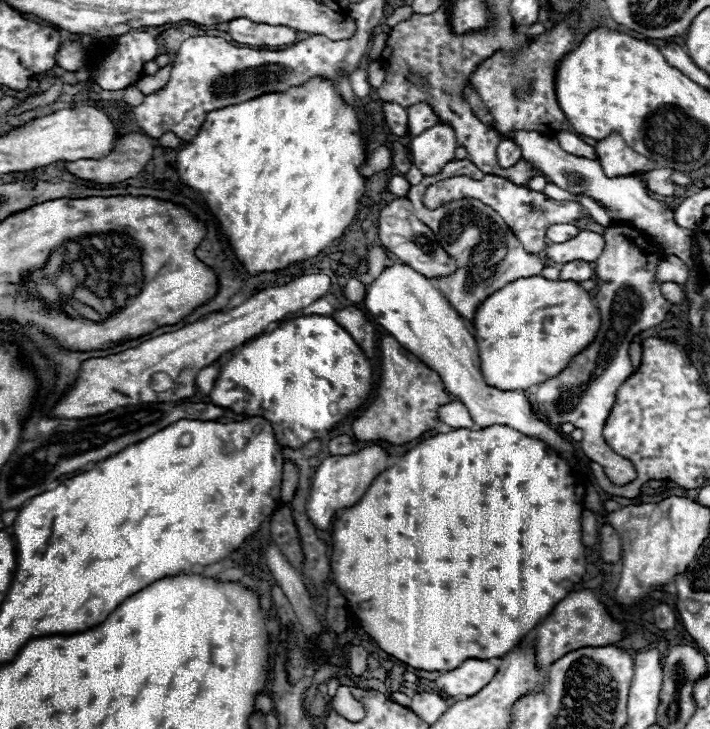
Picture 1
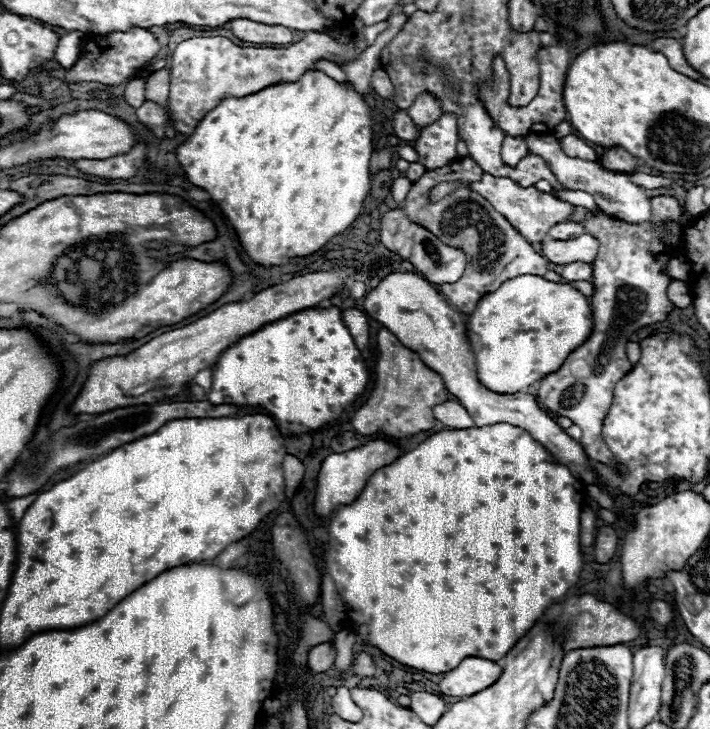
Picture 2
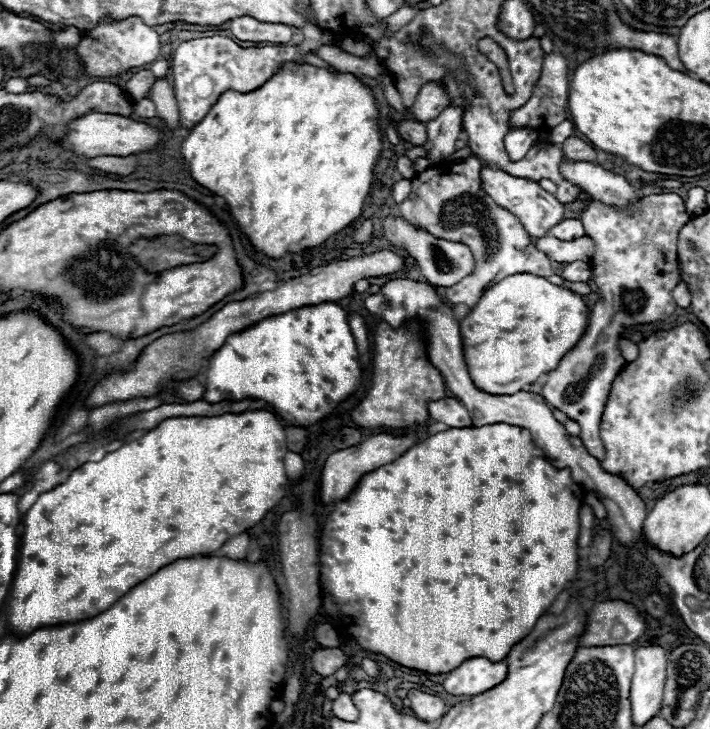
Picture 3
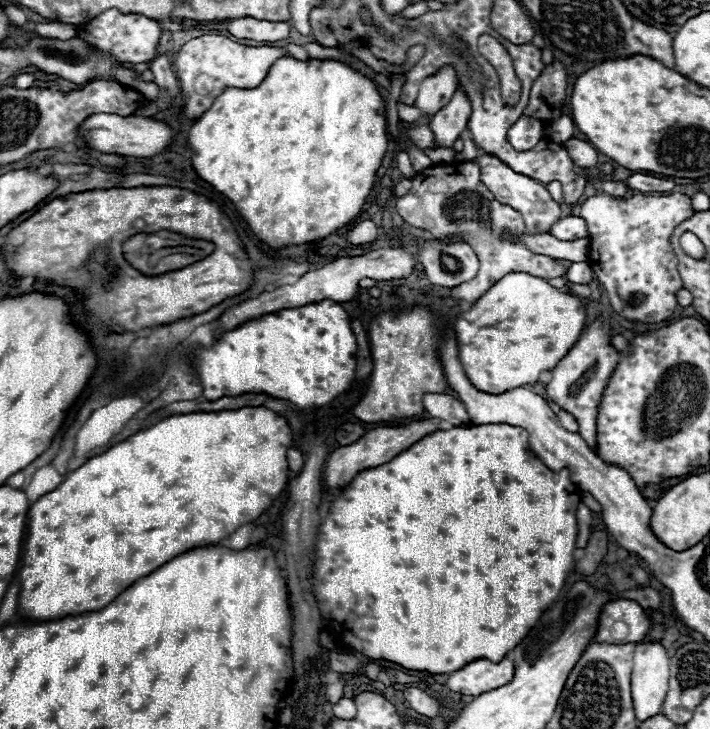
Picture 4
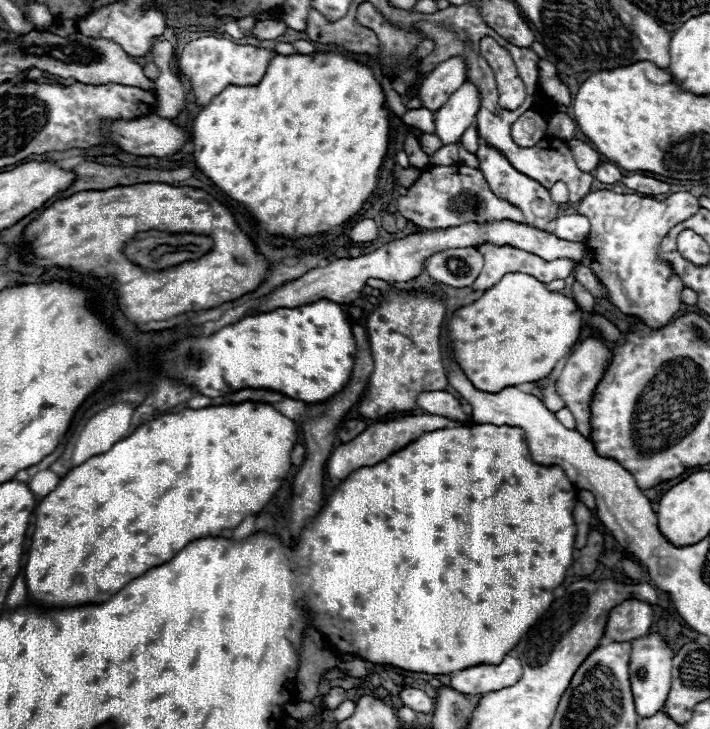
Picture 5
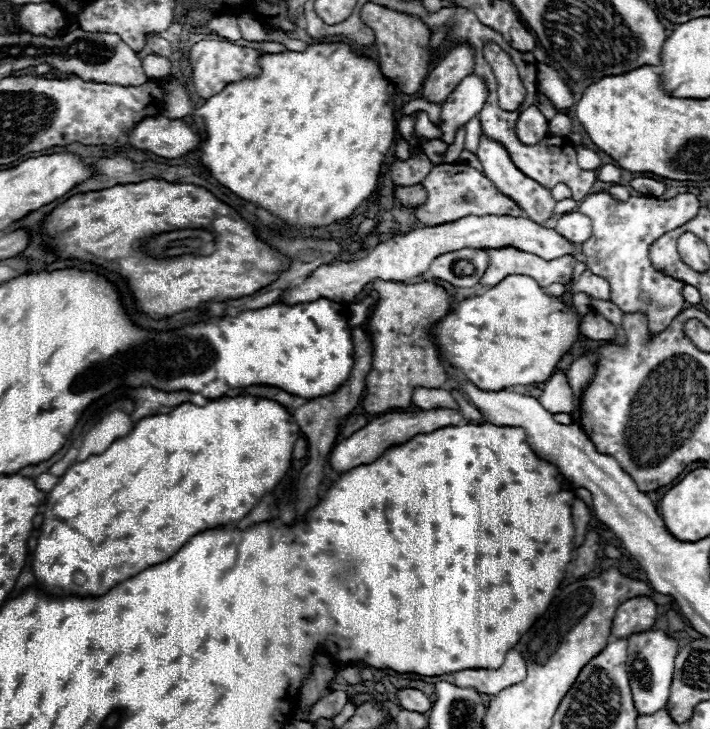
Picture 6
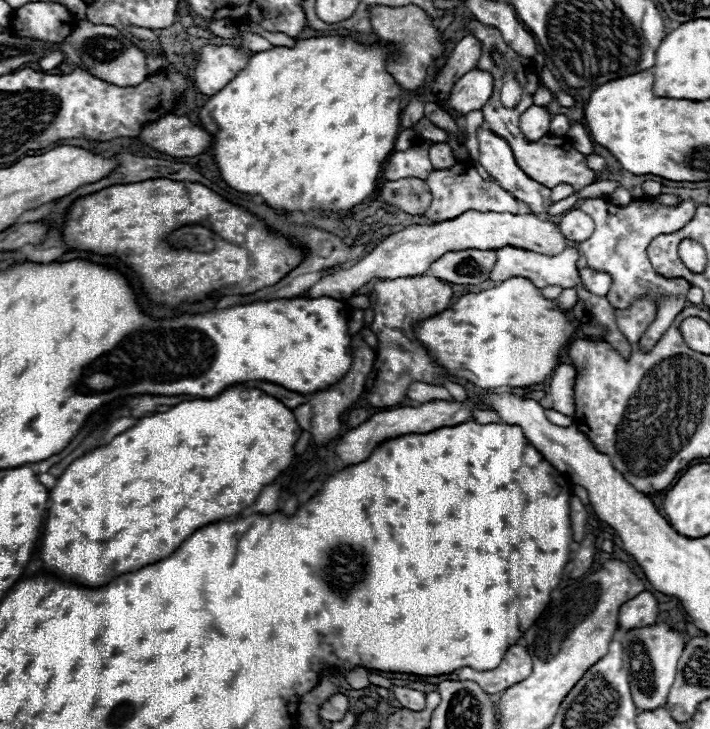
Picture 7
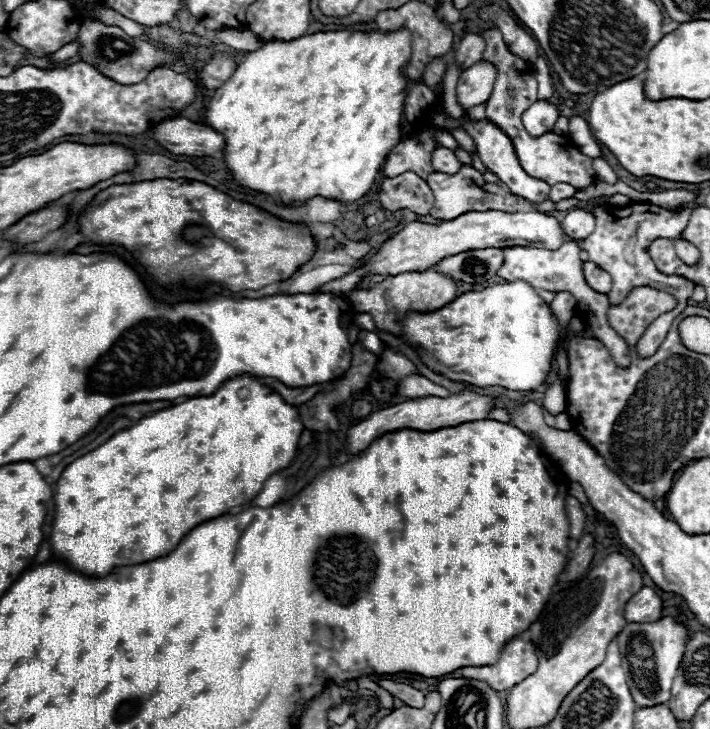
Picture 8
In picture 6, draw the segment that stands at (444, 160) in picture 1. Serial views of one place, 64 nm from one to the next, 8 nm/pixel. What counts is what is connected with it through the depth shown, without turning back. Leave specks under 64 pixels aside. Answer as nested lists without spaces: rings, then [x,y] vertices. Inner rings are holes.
[[[474,74],[466,76],[466,80],[462,80],[458,88],[454,88],[454,92],[446,98],[440,110],[442,122],[438,128],[442,130],[442,140],[446,144],[452,144],[458,128],[466,126],[466,122],[470,122],[482,110],[486,94],[488,90],[484,82]]]

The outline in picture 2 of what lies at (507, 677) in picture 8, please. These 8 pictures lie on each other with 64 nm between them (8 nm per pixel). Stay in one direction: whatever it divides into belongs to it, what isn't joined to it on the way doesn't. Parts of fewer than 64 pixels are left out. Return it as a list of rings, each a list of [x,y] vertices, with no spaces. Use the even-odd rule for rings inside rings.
[[[470,656],[462,660],[458,668],[446,672],[444,678],[438,682],[438,686],[446,696],[466,698],[494,684],[494,680],[498,680],[500,674],[502,674],[502,668],[496,662]]]

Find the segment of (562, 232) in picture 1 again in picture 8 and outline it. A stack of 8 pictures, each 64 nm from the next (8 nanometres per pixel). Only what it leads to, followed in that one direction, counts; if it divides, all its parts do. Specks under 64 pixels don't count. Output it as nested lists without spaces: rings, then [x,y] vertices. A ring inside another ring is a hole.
[[[580,208],[570,210],[560,224],[562,224],[562,232],[572,240],[584,240],[594,232],[594,216]]]

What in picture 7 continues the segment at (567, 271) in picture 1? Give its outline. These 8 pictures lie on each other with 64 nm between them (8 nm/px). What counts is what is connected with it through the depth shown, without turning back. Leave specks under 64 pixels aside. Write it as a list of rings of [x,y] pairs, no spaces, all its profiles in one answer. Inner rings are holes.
[[[584,268],[580,270],[580,280],[584,284],[586,290],[590,290],[592,294],[596,296],[606,296],[608,290],[610,290],[610,276],[604,274],[604,272],[594,272],[590,268]],[[564,289],[562,296],[559,296],[556,301],[558,302],[558,308],[567,313],[572,310],[576,301],[578,300],[576,289]]]

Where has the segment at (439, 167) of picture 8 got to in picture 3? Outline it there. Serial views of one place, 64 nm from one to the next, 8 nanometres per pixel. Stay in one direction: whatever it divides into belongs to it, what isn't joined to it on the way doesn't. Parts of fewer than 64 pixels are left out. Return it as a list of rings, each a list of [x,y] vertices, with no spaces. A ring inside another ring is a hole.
[[[406,118],[406,120],[398,122],[398,134],[414,146],[422,146],[426,142],[426,126],[416,120]]]

